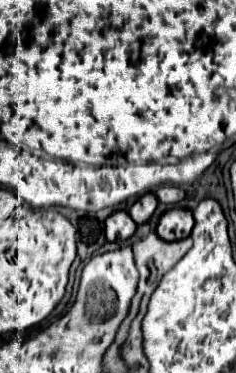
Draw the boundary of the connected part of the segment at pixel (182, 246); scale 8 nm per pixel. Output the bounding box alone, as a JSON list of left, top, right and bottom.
[132,233,192,319]

